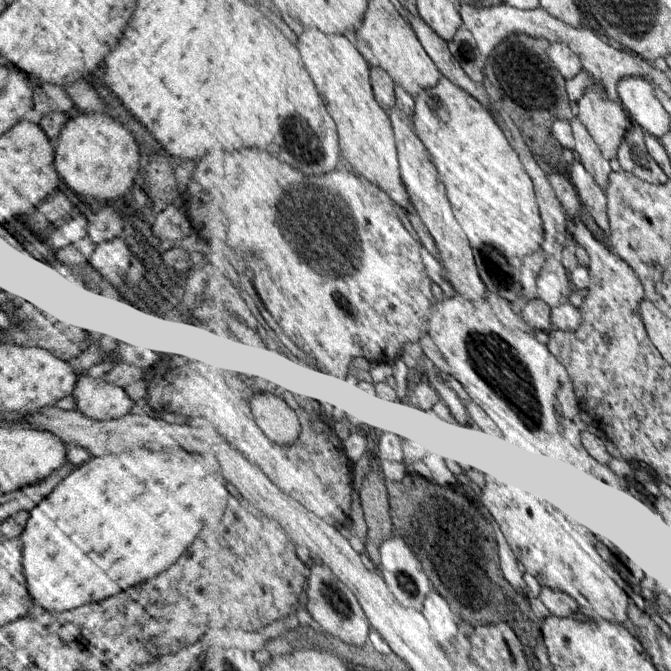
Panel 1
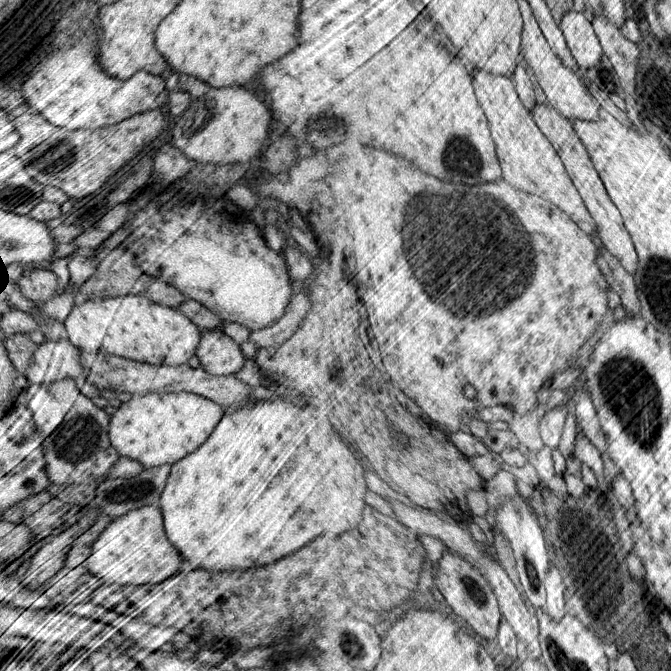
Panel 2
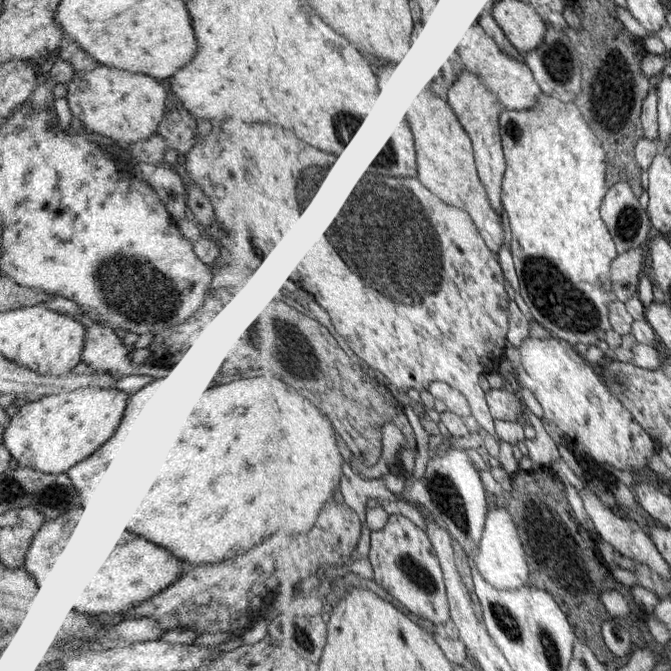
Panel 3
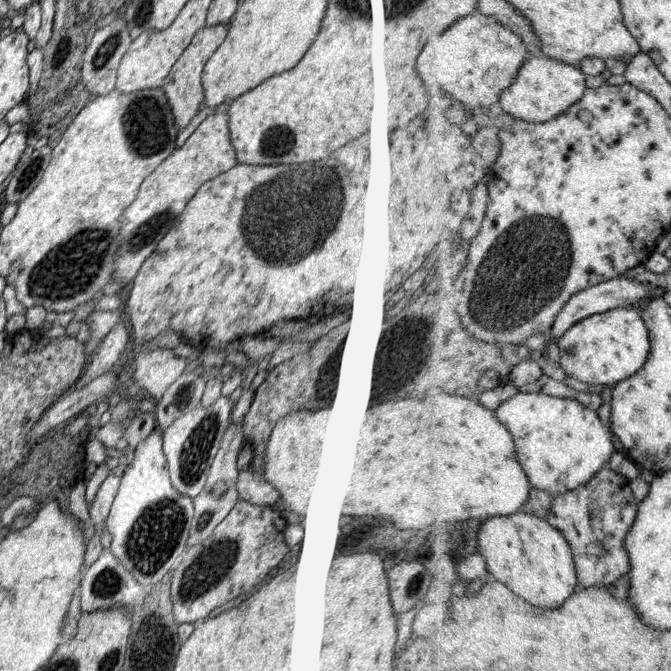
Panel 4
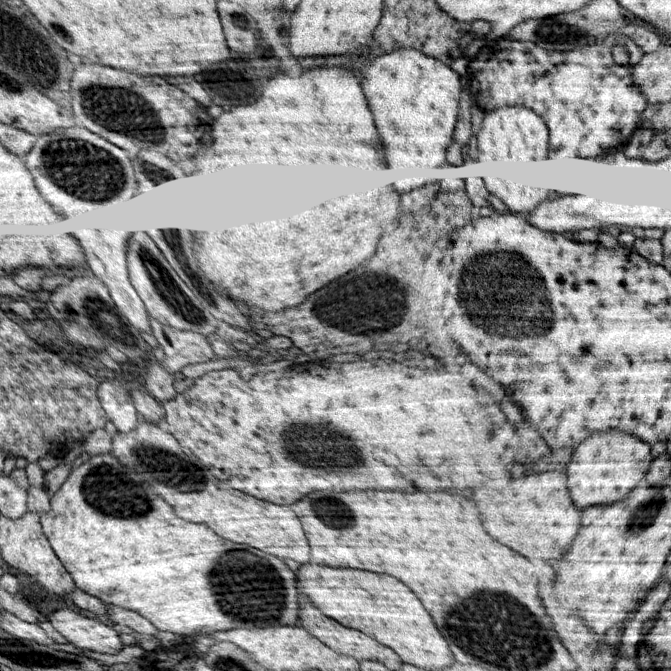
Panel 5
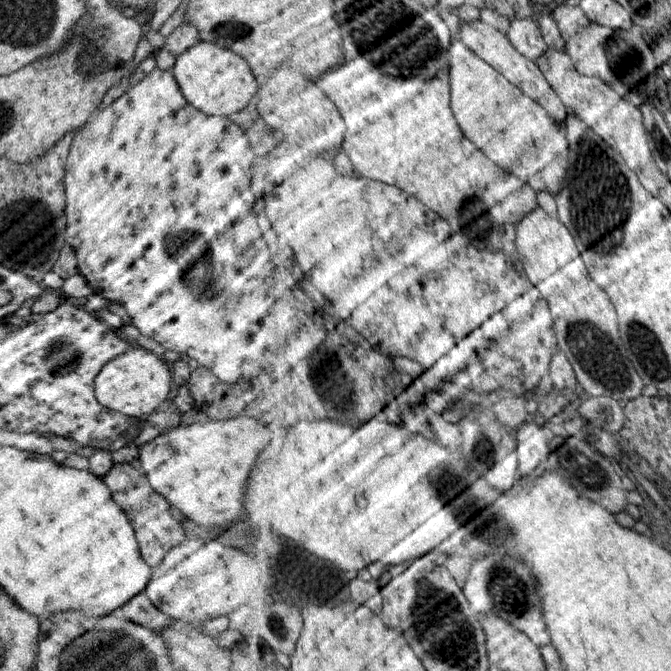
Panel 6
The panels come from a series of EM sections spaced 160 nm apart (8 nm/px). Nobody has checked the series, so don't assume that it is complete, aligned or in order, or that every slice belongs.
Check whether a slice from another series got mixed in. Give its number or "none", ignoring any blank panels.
none

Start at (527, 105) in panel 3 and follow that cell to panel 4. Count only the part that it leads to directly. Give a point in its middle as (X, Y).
(144, 67)

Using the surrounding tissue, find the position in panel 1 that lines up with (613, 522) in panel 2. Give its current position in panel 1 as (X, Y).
(494, 508)

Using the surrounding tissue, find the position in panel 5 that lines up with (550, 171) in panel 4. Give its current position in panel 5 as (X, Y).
(579, 362)

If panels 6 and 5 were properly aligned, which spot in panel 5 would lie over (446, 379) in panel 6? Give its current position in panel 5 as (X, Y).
(247, 379)

